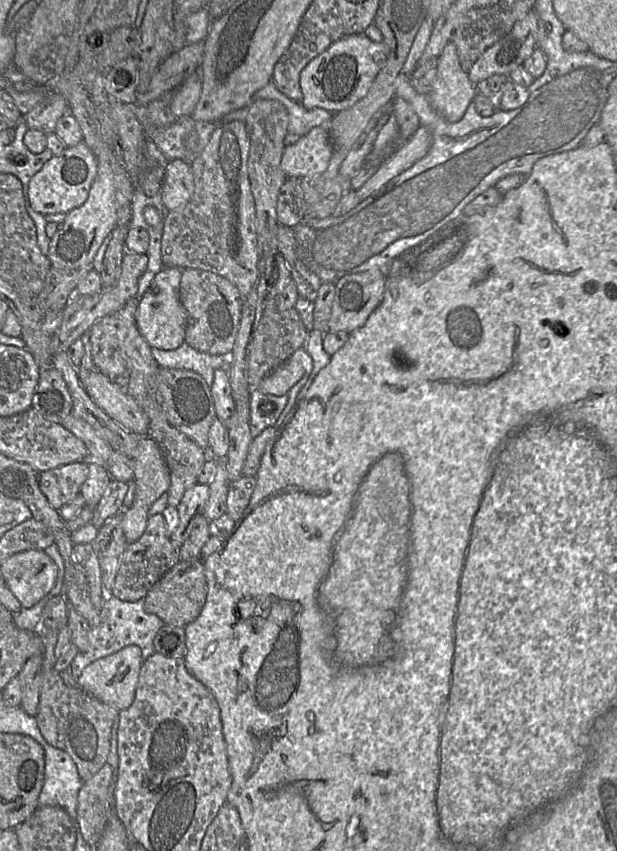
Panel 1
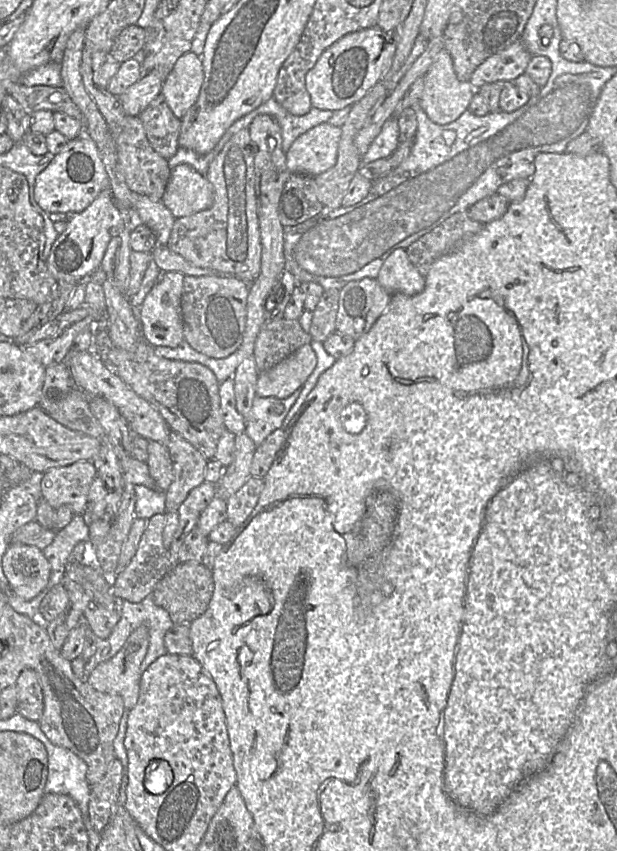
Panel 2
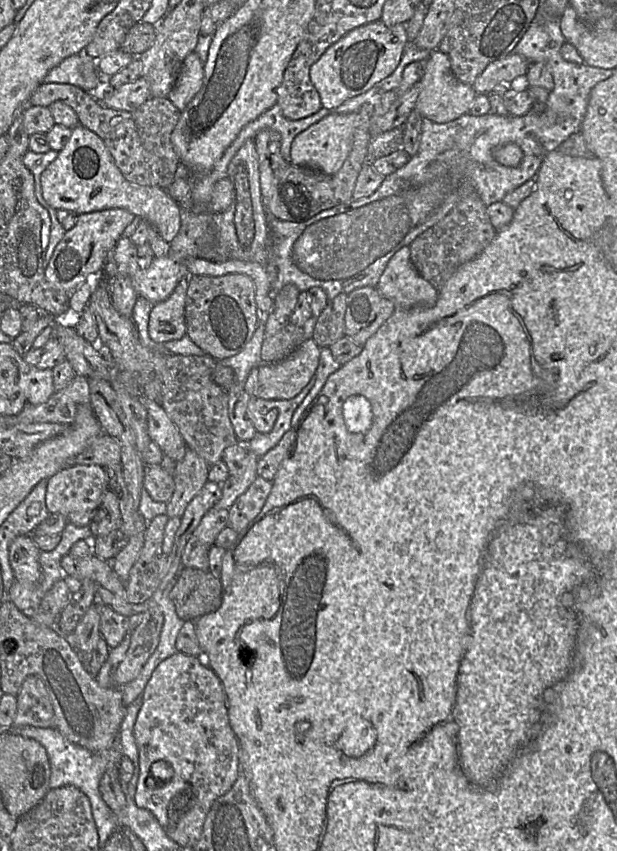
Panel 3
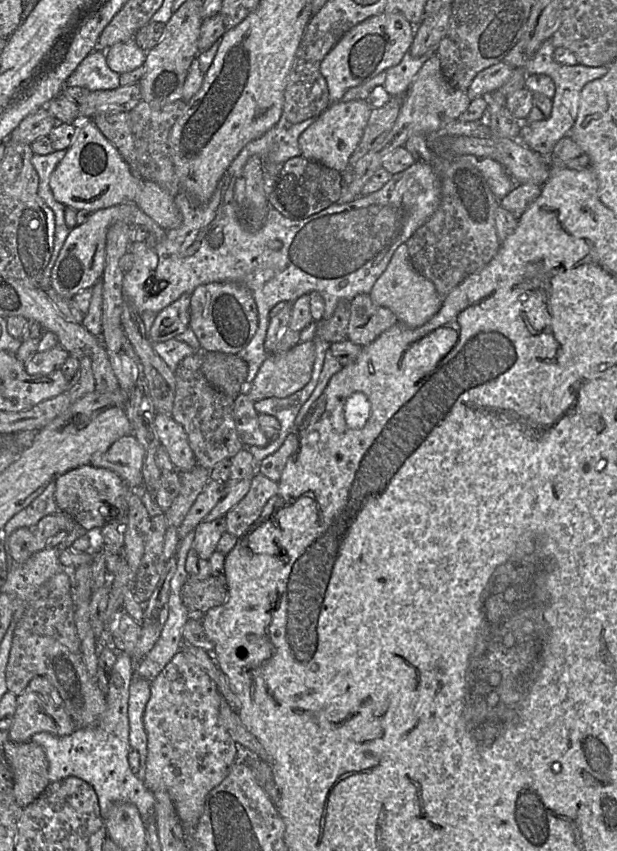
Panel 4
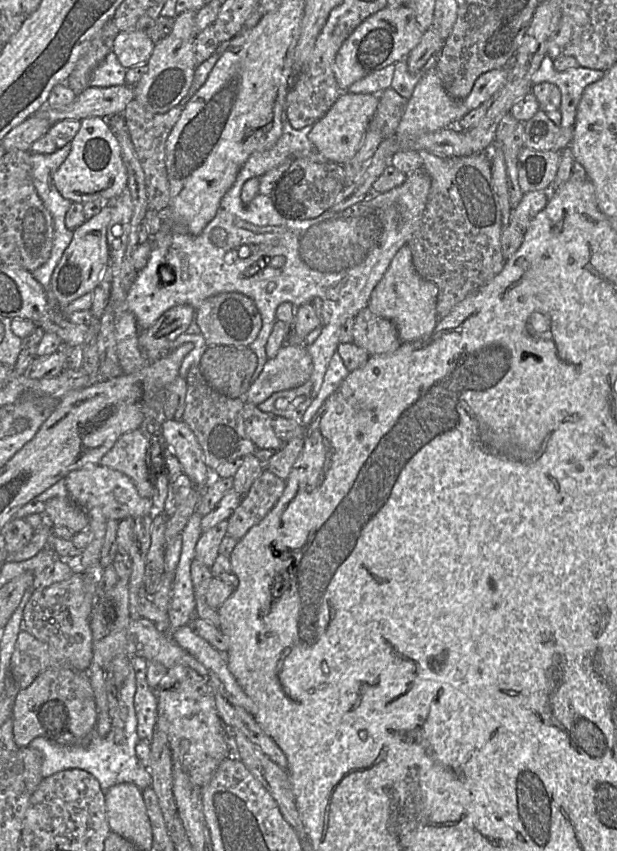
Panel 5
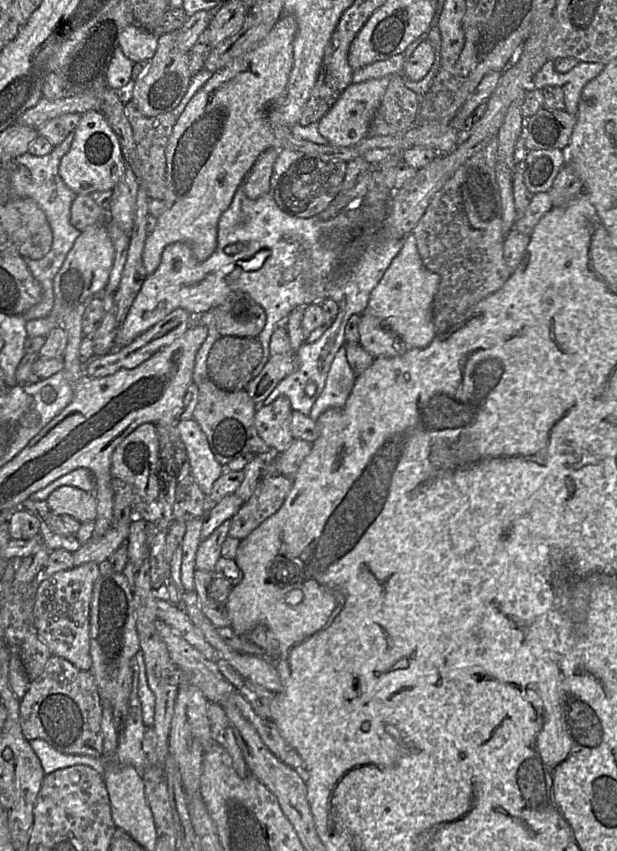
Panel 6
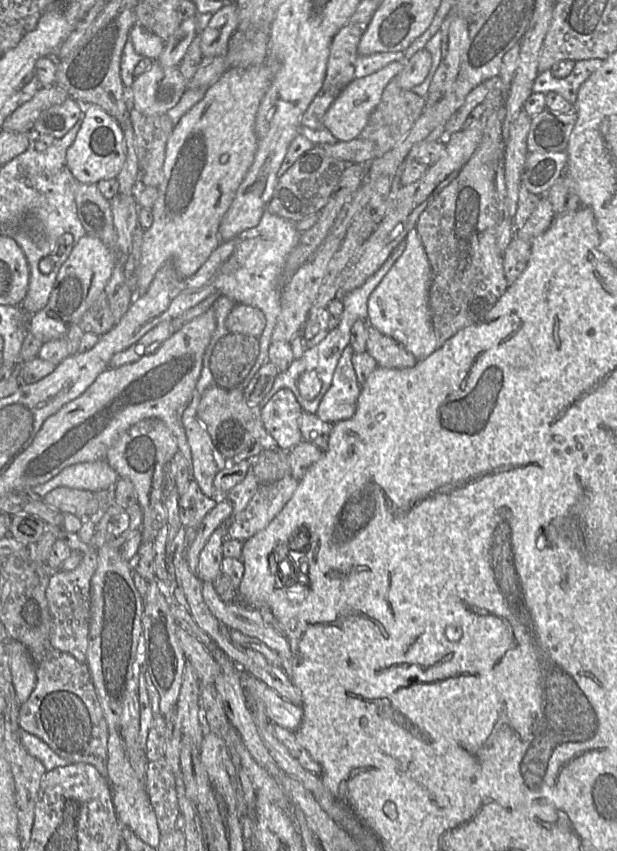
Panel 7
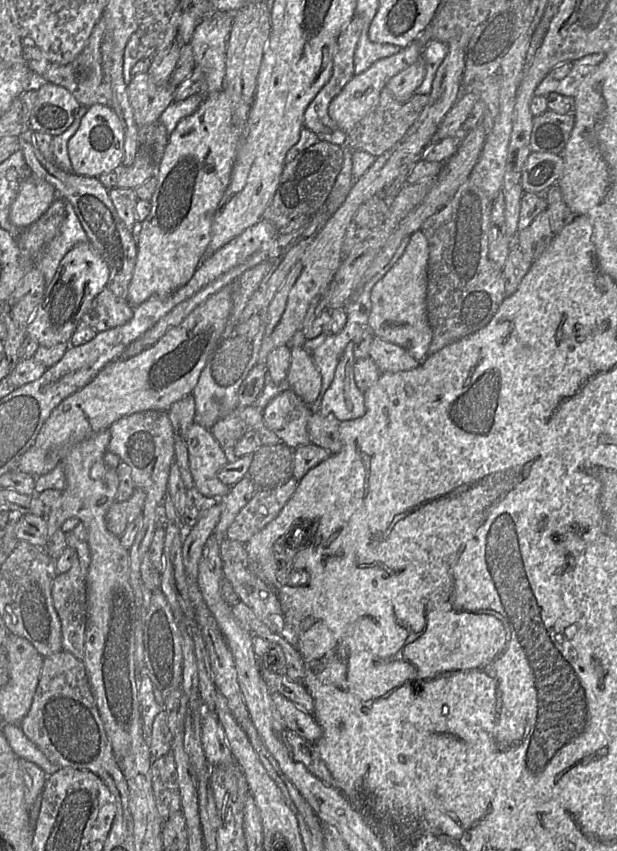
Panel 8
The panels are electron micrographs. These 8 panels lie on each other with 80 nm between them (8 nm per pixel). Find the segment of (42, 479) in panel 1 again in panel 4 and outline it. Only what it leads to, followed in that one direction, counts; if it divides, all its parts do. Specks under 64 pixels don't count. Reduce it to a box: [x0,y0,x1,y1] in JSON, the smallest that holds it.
[54,465,137,532]

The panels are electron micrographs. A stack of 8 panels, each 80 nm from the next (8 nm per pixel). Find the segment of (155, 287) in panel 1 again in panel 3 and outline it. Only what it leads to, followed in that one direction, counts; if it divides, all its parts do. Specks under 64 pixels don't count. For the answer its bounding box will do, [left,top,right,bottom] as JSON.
[148,279,187,343]

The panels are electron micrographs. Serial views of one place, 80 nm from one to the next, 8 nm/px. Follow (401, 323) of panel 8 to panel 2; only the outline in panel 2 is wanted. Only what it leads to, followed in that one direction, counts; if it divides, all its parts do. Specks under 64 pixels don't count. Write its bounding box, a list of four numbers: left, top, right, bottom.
[376,248,425,296]

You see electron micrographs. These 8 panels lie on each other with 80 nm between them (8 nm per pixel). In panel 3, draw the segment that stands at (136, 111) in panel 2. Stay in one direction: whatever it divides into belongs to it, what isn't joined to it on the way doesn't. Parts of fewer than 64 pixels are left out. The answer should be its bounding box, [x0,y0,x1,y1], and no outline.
[92,77,151,113]

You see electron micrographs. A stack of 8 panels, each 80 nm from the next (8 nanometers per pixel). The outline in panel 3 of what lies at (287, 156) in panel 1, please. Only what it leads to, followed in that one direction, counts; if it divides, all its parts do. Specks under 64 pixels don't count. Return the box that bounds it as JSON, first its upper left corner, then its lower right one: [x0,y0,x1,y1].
[290,112,359,175]

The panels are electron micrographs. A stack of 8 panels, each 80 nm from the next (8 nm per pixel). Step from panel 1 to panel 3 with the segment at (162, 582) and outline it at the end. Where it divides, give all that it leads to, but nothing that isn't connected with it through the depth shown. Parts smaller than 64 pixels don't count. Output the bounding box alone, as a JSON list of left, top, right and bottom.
[170,567,222,621]

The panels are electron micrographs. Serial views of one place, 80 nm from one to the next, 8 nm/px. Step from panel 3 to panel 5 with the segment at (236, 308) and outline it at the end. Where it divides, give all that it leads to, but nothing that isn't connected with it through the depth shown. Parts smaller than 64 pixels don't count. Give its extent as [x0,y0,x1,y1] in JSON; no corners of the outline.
[194,292,262,347]

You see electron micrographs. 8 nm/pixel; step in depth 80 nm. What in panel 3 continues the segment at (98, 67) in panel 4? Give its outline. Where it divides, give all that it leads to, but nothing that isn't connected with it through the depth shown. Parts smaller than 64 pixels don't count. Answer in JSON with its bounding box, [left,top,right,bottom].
[44,53,108,94]

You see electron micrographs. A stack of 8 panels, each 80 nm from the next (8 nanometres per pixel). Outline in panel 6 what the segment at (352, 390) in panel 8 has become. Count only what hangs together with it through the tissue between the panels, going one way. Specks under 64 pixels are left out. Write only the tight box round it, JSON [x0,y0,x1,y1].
[308,347,356,421]

